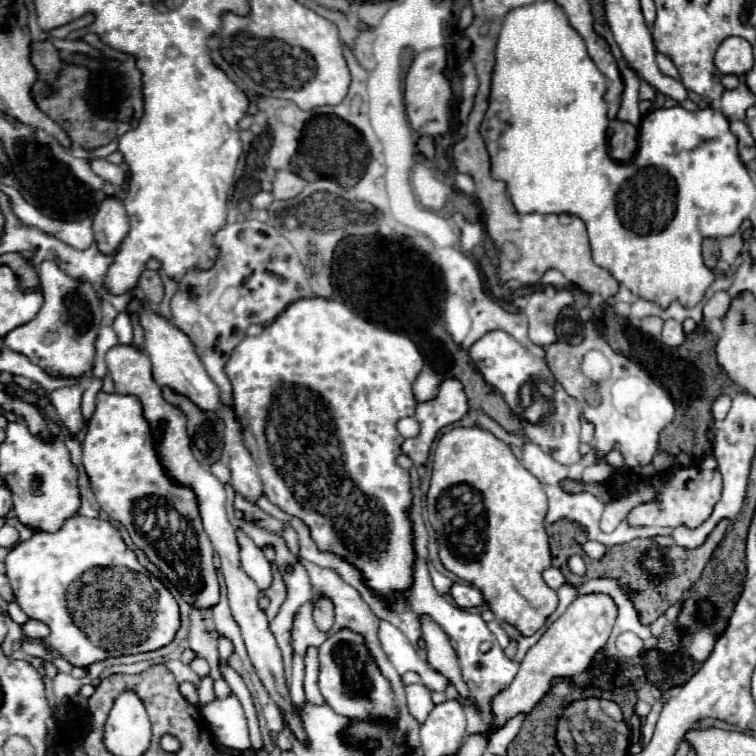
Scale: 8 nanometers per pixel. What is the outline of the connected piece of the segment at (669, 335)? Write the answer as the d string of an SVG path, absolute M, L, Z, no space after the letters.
M670 319L670 321L664 323L664 331L662 331L662 343L664 345L678 347L678 345L682 345L684 337L686 337L686 333L682 329L682 323L678 323L674 319Z

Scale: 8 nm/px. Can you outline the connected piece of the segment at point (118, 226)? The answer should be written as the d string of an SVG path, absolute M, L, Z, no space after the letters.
M116 195L106 197L94 217L94 235L100 251L106 255L116 253L128 229L130 229L130 223L126 217L124 203Z

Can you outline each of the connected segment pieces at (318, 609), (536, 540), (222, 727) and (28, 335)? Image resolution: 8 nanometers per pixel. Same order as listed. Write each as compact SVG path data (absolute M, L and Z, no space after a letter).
M320 599L314 607L314 623L318 627L318 631L328 633L334 625L334 609L332 603L328 599Z
M454 427L444 433L434 449L432 479L428 489L428 519L436 531L438 555L442 565L456 577L482 591L486 605L496 619L510 623L522 637L534 635L556 611L558 595L550 589L542 573L552 565L544 517L548 511L542 483L514 457L510 447L480 427Z
M236 695L228 699L214 699L210 705L200 707L204 719L208 721L214 737L228 749L246 751L250 749L248 721L242 709L242 703Z
M44 261L38 275L44 289L44 305L30 323L10 331L4 337L4 343L6 347L24 353L54 379L82 377L94 367L94 341L102 321L100 299L90 283L68 277L56 261Z

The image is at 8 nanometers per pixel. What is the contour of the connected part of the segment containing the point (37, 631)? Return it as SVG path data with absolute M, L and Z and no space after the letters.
M28 619L24 625L22 625L22 631L24 635L28 635L30 639L44 639L50 629L46 625L42 625L42 621L34 621L34 619Z

